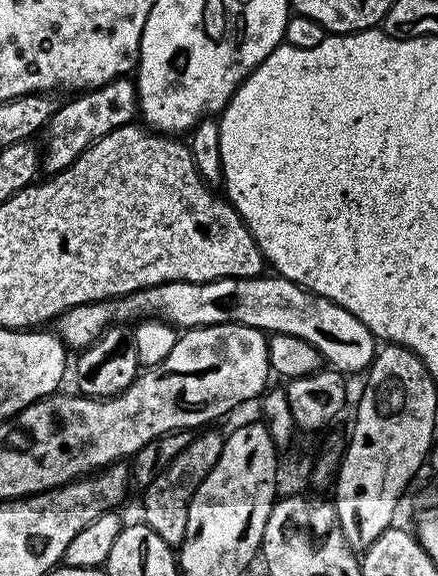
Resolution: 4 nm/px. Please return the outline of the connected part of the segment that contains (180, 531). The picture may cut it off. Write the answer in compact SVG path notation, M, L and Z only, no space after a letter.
M208 427L197 432L189 445L185 444L169 465L163 466L160 473L143 490L144 517L143 524L152 528L168 545L179 547L186 535L186 519L190 519L190 503L200 484L210 475L214 463L222 455L225 434L215 433L215 428Z

